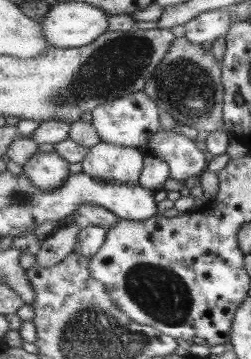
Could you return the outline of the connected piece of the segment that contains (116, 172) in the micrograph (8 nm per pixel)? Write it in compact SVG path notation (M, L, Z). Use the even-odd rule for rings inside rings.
M101 142L91 148L81 163L82 171L96 179L120 184L138 184L147 156L140 148Z

